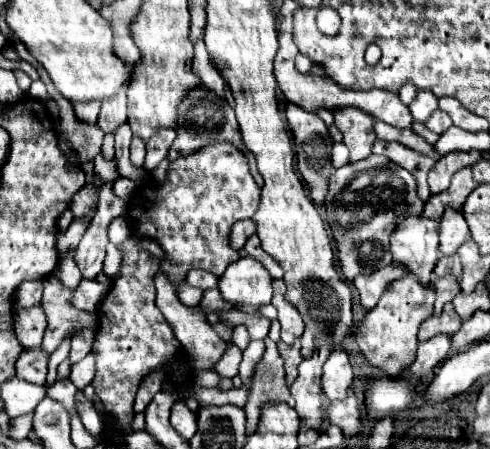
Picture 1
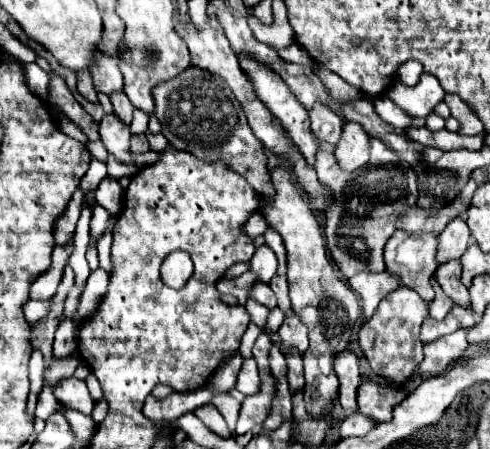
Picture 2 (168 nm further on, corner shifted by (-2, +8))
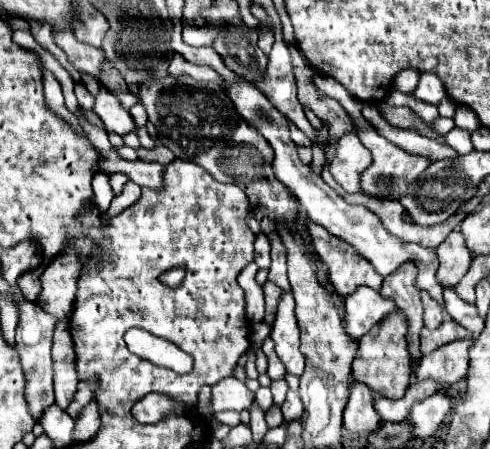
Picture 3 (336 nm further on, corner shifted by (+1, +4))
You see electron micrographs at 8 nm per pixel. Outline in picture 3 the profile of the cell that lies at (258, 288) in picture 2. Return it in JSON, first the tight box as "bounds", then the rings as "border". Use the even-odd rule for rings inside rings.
{"bounds":[262,282,280,320],"border":[[[266,282],[262,288],[264,288],[264,298],[266,298],[266,320],[274,320],[276,304],[280,298],[280,288],[272,282]]]}

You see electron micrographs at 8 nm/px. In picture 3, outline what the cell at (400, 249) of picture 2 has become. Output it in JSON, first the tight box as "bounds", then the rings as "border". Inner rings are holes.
{"bounds":[380,264,424,362],"border":[[[402,264],[396,268],[396,272],[388,274],[382,282],[380,294],[386,298],[392,298],[396,302],[396,308],[402,310],[408,316],[410,328],[408,328],[408,348],[414,358],[414,362],[422,356],[420,354],[420,330],[424,326],[424,304],[420,298],[420,290],[416,288],[416,264]]]}

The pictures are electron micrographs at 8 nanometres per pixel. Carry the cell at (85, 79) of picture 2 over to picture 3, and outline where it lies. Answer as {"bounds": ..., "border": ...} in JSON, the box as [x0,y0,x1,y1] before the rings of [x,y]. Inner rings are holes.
{"bounds":[30,22,82,84],"border":[[[30,22],[30,28],[32,28],[32,36],[34,36],[34,40],[36,40],[42,48],[46,48],[48,52],[52,52],[52,54],[58,58],[58,62],[68,70],[68,74],[74,78],[74,82],[80,84],[80,82],[82,82],[80,72],[76,72],[76,68],[72,68],[72,64],[68,64],[68,58],[64,56],[64,52],[54,44],[50,26],[48,26],[48,24],[38,24],[38,22]]]}

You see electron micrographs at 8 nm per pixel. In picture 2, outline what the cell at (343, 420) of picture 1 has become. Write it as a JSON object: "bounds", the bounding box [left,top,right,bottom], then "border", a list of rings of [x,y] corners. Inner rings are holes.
{"bounds":[357,380,407,422],"border":[[[365,380],[359,386],[357,394],[357,404],[359,412],[367,416],[375,416],[379,422],[391,420],[393,408],[407,396],[405,388],[391,386],[389,382],[375,382],[375,380]]]}

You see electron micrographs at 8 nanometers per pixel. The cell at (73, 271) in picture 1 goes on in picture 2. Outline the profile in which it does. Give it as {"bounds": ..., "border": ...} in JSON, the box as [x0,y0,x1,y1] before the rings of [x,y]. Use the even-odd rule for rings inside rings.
{"bounds":[23,299,51,324],"border":[[[29,299],[25,306],[23,306],[23,314],[25,314],[25,320],[29,324],[37,322],[39,318],[43,318],[47,314],[47,308],[51,305],[51,300],[48,301],[35,301]]]}

